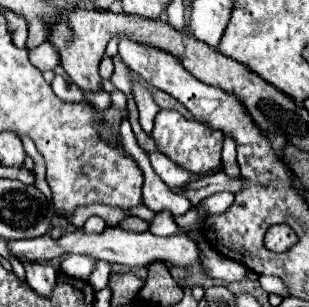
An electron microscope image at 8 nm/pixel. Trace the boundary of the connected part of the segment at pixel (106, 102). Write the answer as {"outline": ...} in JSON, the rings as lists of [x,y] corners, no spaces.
{"outline":[[[98,90],[98,92],[86,92],[86,100],[90,100],[90,104],[98,110],[106,110],[112,106],[110,102],[110,94],[104,92],[104,90]]]}

